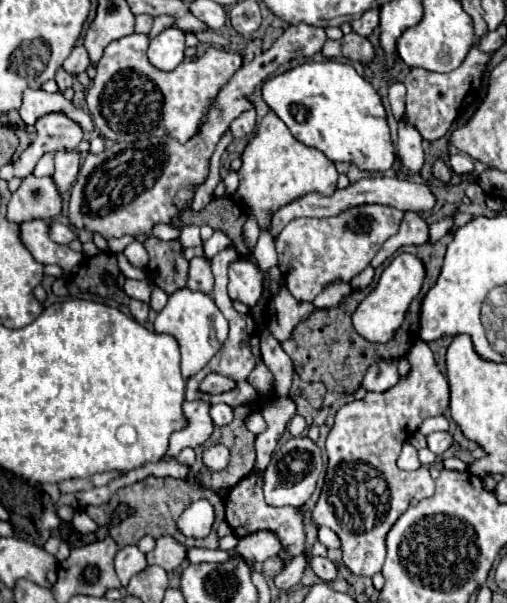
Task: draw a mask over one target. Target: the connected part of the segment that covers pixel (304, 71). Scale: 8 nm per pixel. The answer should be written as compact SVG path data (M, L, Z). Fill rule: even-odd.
M334 60L300 64L294 70L288 70L286 74L266 80L262 88L262 96L266 104L276 112L276 116L290 128L290 132L298 142L324 152L332 162L348 162L358 166L364 172L386 172L396 162L396 152L392 146L390 128L386 122L386 110L382 106L380 94L350 64L334 62ZM298 106L304 106L308 112L304 122L296 122L294 118Z

